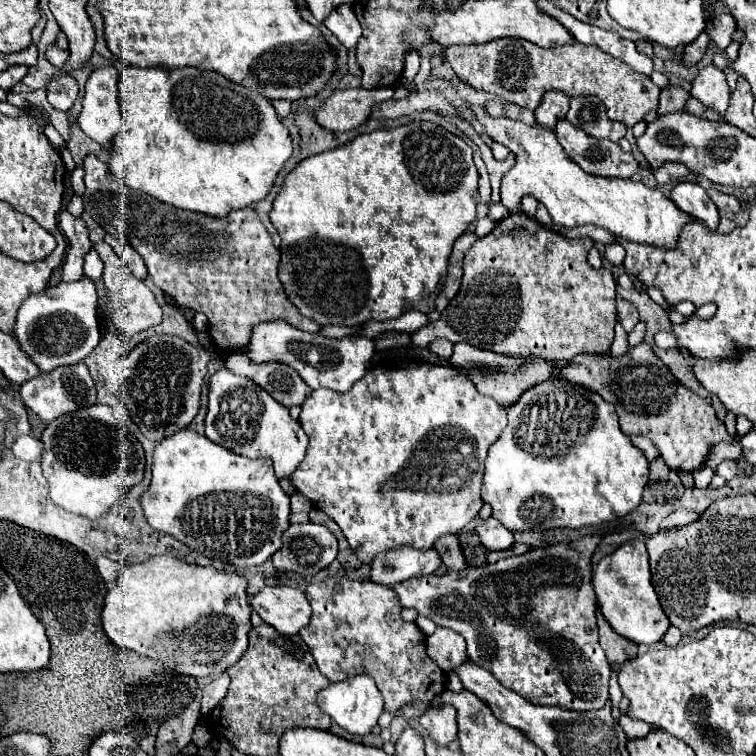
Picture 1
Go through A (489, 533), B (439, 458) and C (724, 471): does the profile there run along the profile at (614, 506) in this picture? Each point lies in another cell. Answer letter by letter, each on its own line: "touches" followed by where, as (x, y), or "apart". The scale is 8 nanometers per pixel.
A: touches (502, 524)
B: touches (487, 454)
C: apart

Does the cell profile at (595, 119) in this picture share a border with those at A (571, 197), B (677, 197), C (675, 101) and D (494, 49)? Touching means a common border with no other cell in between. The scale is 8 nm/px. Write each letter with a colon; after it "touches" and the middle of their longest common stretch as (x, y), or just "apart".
A: apart
B: apart
C: apart
D: touches (604, 106)

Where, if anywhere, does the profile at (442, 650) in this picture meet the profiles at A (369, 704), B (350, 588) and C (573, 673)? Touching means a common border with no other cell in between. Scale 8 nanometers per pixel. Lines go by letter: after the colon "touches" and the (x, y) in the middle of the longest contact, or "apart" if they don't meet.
A: apart
B: touches (431, 658)
C: touches (458, 634)

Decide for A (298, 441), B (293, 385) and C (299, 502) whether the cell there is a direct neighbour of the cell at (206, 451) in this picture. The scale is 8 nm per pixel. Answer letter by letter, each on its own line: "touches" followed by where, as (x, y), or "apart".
A: touches (242, 455)
B: apart
C: touches (289, 503)

